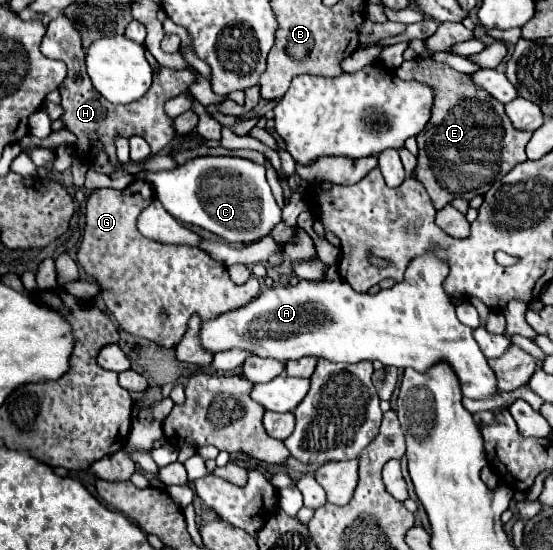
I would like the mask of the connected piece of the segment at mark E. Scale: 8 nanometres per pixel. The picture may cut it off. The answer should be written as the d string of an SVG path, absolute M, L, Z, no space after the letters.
M416 58L402 62L396 76L400 76L400 80L428 84L432 92L436 92L432 116L424 132L416 136L418 164L414 168L414 178L424 184L436 210L444 208L454 198L472 200L474 196L486 194L496 180L508 174L516 164L528 160L524 146L532 134L516 130L504 112L504 104L484 90L480 92L466 74L430 58Z

